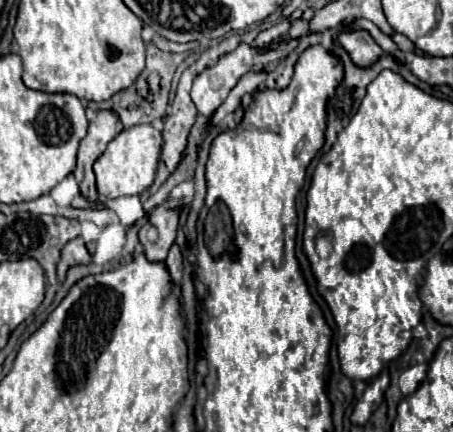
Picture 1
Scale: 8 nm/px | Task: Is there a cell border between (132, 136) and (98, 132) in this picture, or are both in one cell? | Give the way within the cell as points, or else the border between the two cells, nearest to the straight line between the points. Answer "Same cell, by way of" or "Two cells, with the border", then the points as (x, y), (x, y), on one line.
Two cells, with the border (99, 201), (93, 165), (97, 161), (97, 157), (107, 148), (107, 143), (112, 141), (122, 128)

